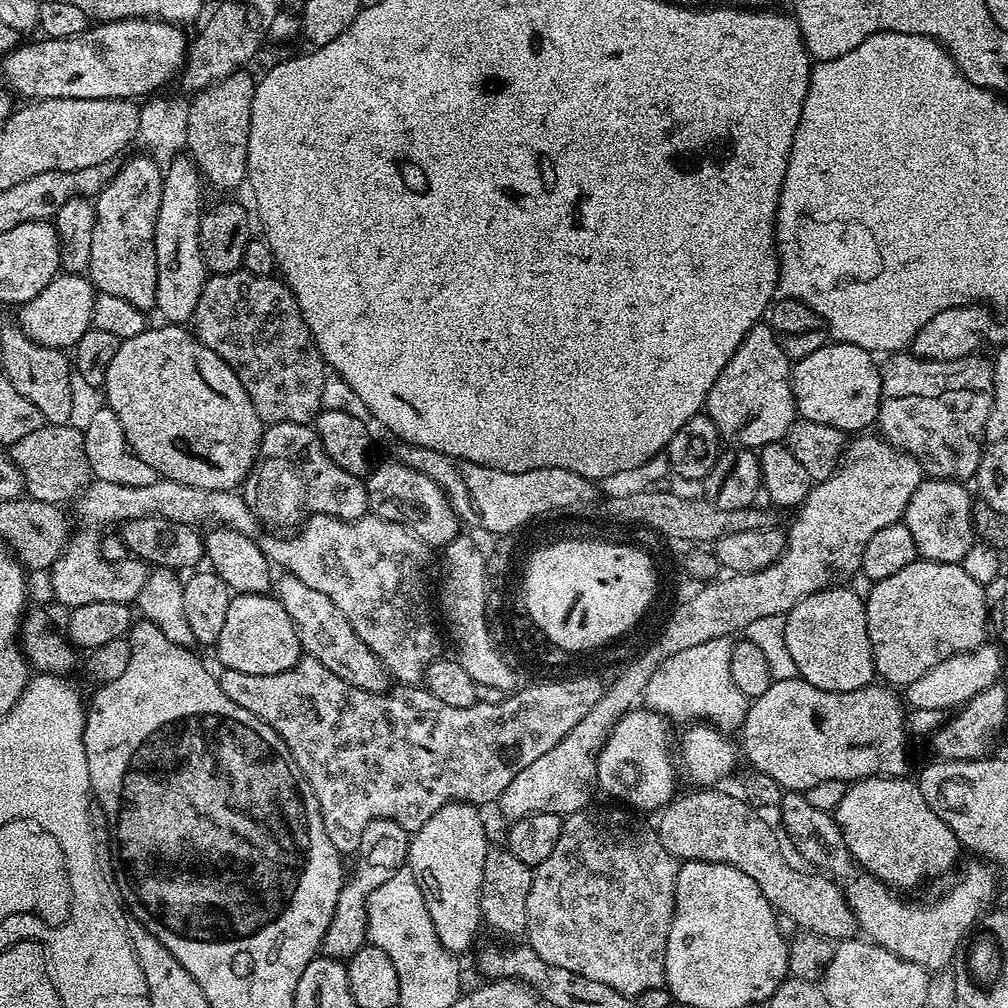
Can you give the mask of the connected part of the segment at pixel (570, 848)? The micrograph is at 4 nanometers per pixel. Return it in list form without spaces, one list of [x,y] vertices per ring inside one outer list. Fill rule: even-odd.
[[[592,824],[585,830],[584,836],[576,840],[576,832],[572,828],[565,827],[560,833],[560,842],[556,850],[550,854],[541,864],[535,865],[532,878],[532,888],[527,895],[527,903],[532,903],[532,922],[526,928],[527,943],[537,954],[553,968],[570,970],[582,974],[586,978],[594,978],[594,982],[606,982],[606,986],[614,986],[627,996],[637,996],[639,992],[650,992],[665,987],[664,982],[664,955],[666,954],[666,942],[668,931],[672,921],[672,911],[676,905],[676,868],[673,857],[667,854],[651,856],[644,849],[644,844],[628,828],[603,828],[600,824]]]

